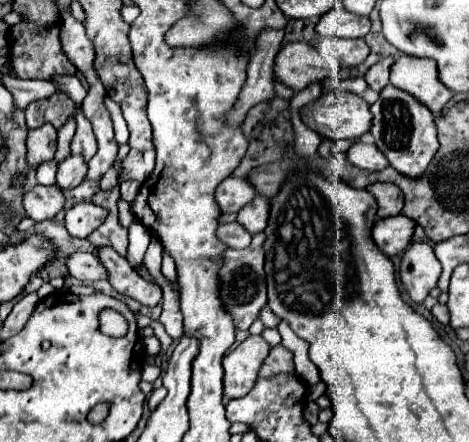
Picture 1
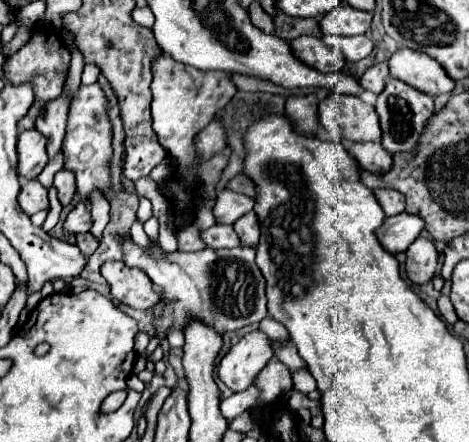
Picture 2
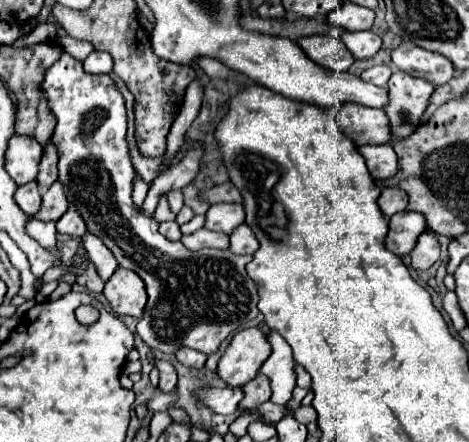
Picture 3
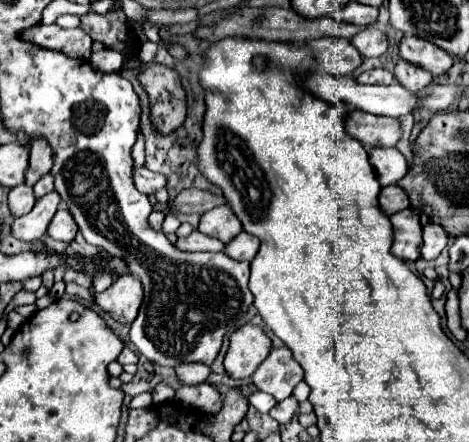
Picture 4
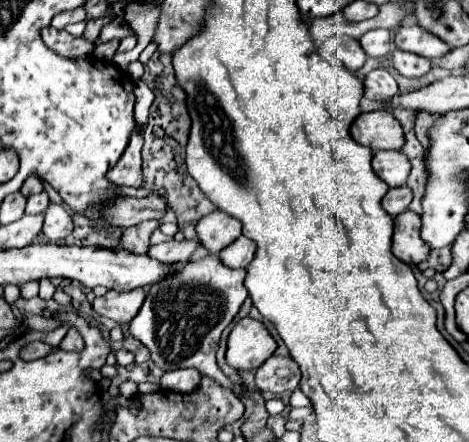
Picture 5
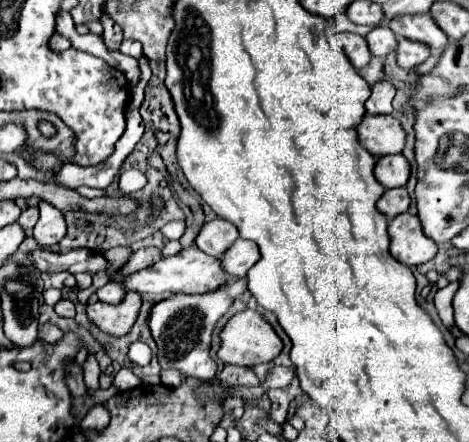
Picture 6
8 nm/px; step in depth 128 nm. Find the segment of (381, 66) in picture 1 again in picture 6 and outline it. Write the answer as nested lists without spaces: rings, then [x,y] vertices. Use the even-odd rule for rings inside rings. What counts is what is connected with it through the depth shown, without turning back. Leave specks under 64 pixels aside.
[[[378,82],[372,86],[372,96],[366,102],[368,114],[392,114],[392,98],[396,88],[388,82]]]

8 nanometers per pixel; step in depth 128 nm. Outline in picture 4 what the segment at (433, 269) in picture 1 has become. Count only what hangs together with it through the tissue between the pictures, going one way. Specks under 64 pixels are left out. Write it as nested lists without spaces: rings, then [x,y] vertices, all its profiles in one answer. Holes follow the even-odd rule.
[[[434,222],[424,224],[422,236],[424,236],[424,248],[422,248],[424,260],[434,260],[448,244],[448,232],[444,230],[444,226],[434,224]]]

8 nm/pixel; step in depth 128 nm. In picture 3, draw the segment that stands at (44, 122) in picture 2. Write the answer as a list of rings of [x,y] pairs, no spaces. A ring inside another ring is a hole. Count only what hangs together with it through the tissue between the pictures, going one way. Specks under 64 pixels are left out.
[[[48,142],[46,154],[42,156],[40,162],[40,172],[38,172],[38,186],[40,188],[50,188],[56,180],[58,180],[58,172],[56,172],[56,164],[58,164],[58,156],[56,156],[56,148],[52,142]]]

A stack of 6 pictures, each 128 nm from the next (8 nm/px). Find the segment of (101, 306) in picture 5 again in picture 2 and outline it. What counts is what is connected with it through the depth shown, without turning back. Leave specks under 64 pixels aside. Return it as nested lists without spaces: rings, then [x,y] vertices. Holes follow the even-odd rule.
[[[108,260],[102,266],[102,276],[110,286],[112,298],[134,310],[148,310],[158,302],[154,284],[140,272],[140,268],[128,268],[120,264],[120,260]]]

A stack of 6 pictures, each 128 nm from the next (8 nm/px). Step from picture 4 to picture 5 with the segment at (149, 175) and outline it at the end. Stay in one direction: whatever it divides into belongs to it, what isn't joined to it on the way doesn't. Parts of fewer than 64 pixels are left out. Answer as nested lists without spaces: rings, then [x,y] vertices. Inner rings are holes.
[[[134,126],[130,142],[124,150],[124,154],[120,156],[120,162],[108,170],[106,178],[112,184],[126,184],[126,186],[134,186],[140,188],[142,186],[142,172],[140,172],[140,150],[142,150],[142,130],[140,126]]]

